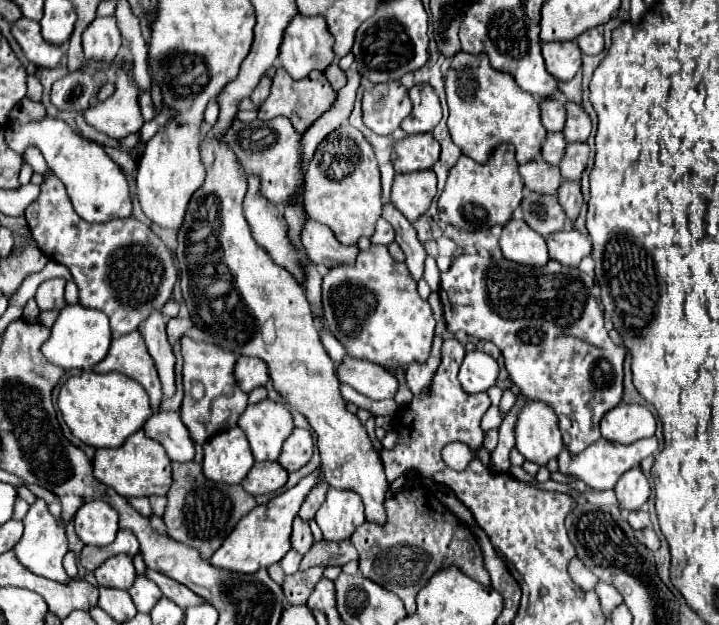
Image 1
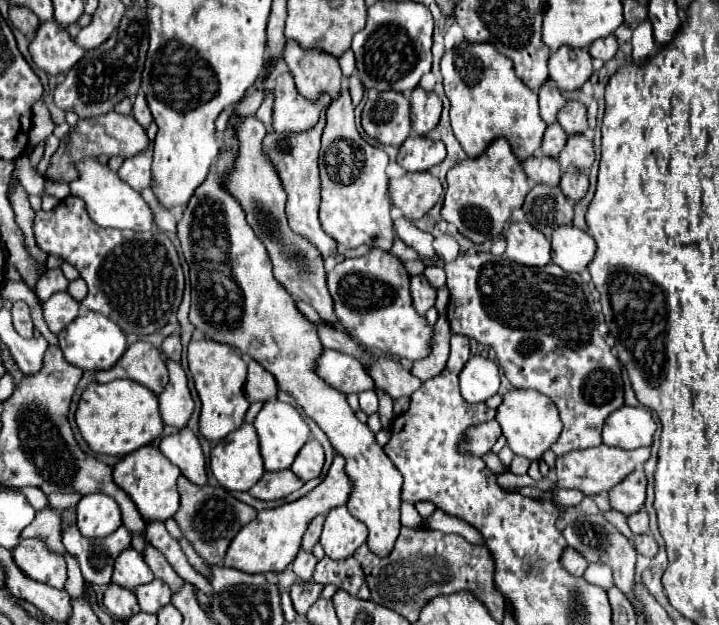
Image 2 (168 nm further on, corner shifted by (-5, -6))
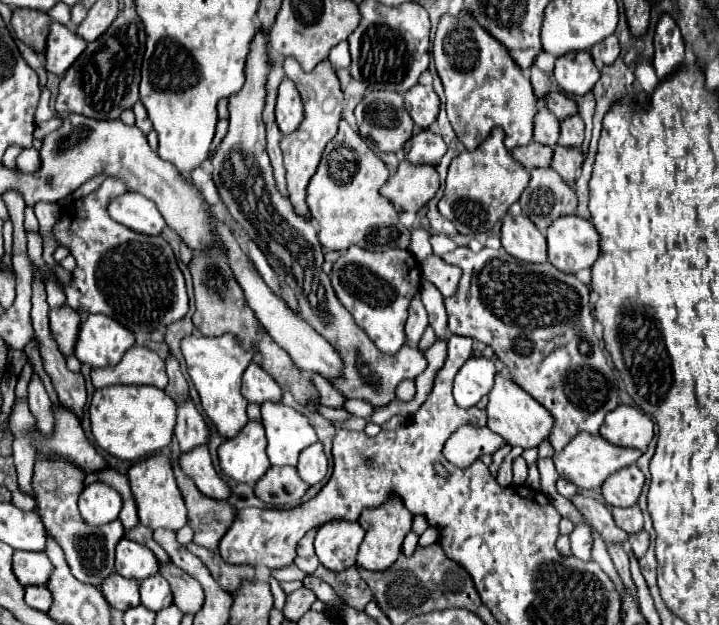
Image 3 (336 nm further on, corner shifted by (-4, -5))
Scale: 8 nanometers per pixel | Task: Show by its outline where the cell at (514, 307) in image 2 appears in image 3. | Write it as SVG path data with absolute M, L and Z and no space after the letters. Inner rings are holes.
M456 248L442 258L444 262L462 270L458 292L444 300L450 332L458 336L470 336L490 346L508 368L512 380L546 410L550 410L556 420L550 434L550 442L556 452L580 432L596 436L604 416L618 406L618 372L612 372L600 348L600 340L594 336L588 286L584 286L576 276L556 270L550 262L526 264L506 254L504 248L482 248L480 252Z

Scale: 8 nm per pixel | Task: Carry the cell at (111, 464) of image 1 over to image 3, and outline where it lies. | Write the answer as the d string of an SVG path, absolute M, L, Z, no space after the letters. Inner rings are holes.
M152 454L148 458L142 458L134 462L128 472L128 482L130 490L134 494L136 506L138 506L138 518L140 524L156 530L156 528L168 528L168 530L180 530L188 518L186 518L186 506L182 500L182 494L176 486L174 474L172 474L172 462L164 454Z

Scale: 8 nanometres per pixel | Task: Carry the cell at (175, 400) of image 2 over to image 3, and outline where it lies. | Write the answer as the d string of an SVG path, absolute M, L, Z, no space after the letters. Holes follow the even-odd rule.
M190 398L190 402L186 402L186 406L178 406L178 402L176 402L176 408L178 408L178 418L176 418L174 434L176 434L178 442L180 442L180 450L190 450L190 448L194 448L198 444L206 444L208 442L208 426L206 426L204 418L198 414L192 398Z

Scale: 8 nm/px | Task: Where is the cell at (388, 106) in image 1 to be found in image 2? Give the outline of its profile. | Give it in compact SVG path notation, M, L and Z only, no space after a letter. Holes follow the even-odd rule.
M383 91L369 97L363 107L361 125L371 139L399 147L411 135L409 99L397 91Z

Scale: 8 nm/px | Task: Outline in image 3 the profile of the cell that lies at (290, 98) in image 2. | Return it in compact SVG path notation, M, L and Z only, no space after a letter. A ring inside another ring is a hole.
M284 78L278 88L278 102L276 102L276 122L282 134L292 134L304 118L302 100L300 94L290 82L290 78Z

